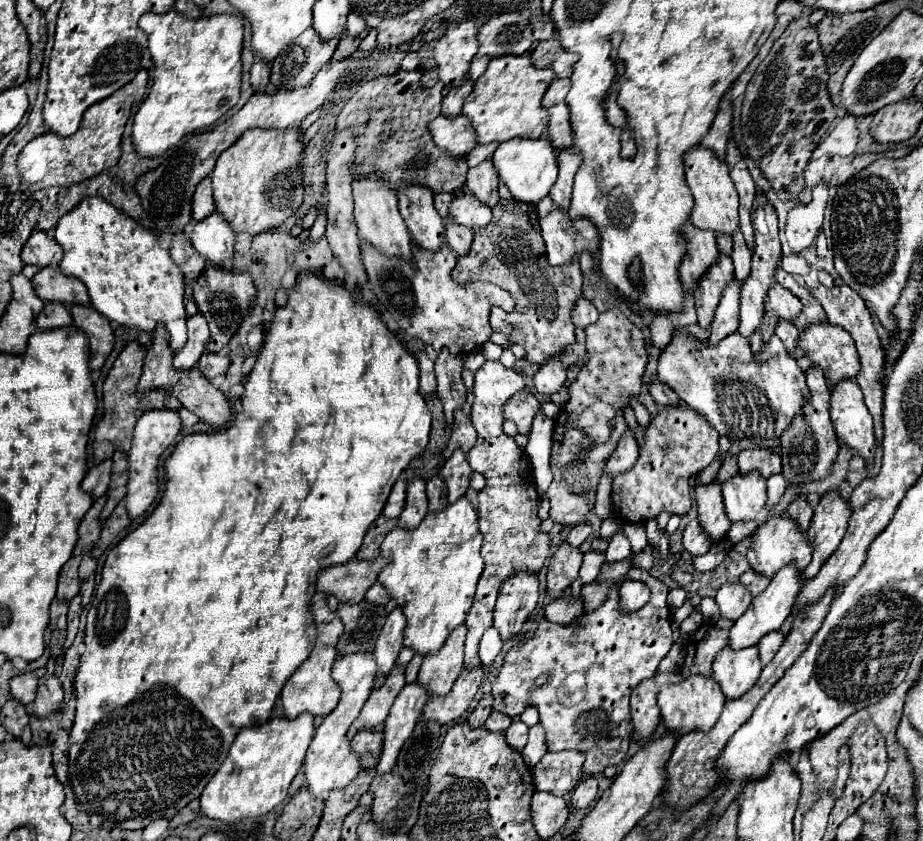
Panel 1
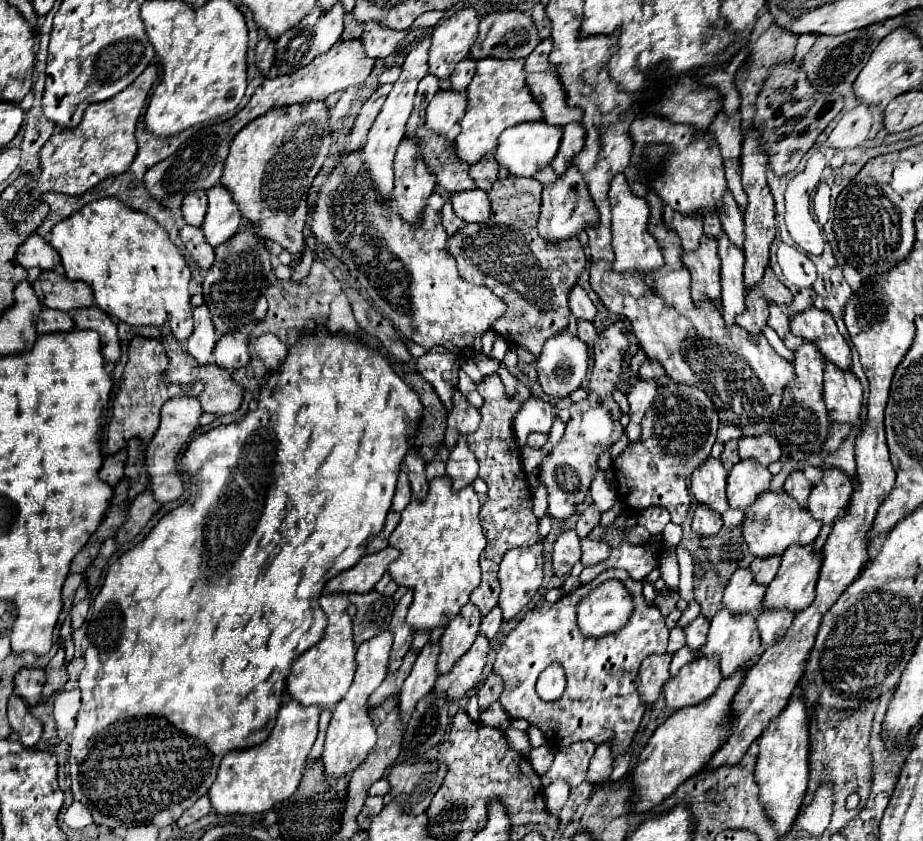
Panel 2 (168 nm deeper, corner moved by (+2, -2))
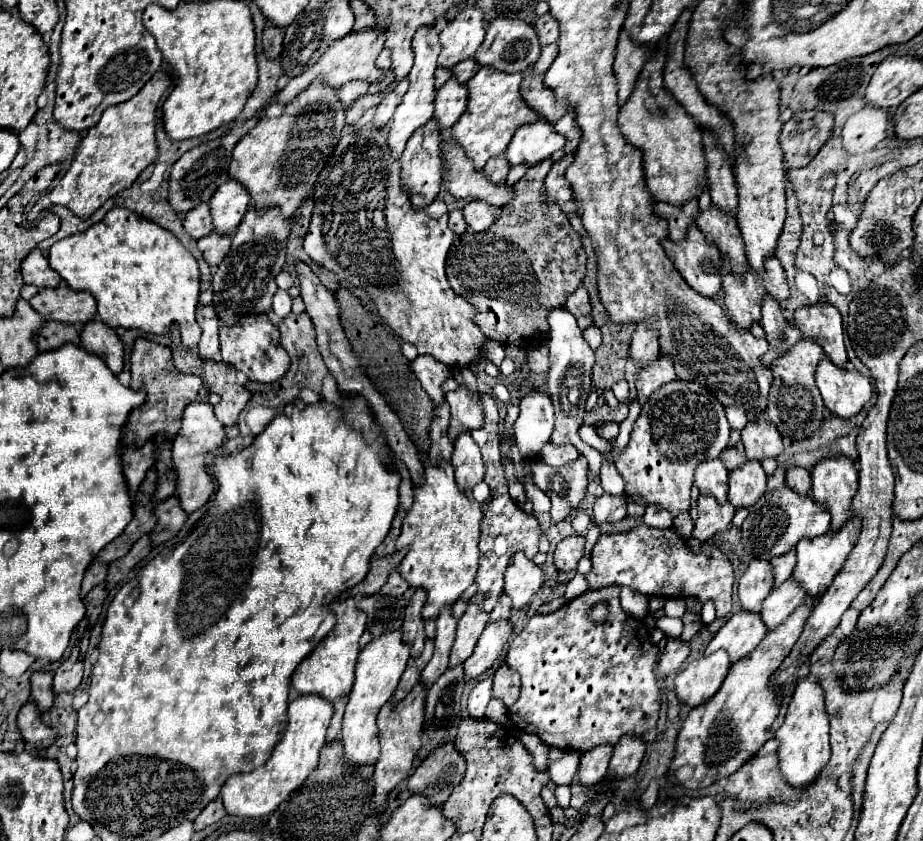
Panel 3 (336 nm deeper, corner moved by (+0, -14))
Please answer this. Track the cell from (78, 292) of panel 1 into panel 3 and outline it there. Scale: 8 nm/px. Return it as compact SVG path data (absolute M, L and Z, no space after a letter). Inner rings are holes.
M70 287L40 289L30 305L46 321L62 321L70 325L84 325L94 319L96 299L88 291L74 291Z

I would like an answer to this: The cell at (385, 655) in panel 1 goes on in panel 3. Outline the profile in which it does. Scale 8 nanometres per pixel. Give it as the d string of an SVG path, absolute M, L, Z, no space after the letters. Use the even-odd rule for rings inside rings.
M416 589L416 593L412 595L412 599L406 605L404 611L404 623L402 623L402 635L404 641L412 647L412 657L420 655L426 635L424 635L424 619L420 617L420 611L426 603L426 591L424 589Z

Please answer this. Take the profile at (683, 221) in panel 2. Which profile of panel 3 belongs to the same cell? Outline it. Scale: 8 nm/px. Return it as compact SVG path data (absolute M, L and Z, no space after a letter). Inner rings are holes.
M690 199L684 205L670 205L664 201L654 201L654 213L668 219L668 237L672 241L682 241L690 223L694 223L698 213L698 199Z

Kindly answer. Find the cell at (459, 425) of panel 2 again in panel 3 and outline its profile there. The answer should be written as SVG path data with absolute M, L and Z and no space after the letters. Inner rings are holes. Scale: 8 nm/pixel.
M460 385L452 395L446 395L446 401L450 405L450 441L454 441L464 431L480 429L484 423L484 411L482 411L482 399L480 393L470 391L468 387Z

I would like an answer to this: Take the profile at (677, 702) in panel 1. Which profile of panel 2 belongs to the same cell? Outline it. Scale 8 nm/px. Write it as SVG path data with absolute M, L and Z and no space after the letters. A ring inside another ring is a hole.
M704 655L696 657L664 685L666 707L670 711L680 711L688 705L698 705L710 695L714 695L720 681L722 675L718 667L718 659Z

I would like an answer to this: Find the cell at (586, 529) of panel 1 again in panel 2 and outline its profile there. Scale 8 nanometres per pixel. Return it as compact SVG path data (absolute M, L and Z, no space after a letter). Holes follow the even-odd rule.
M594 505L588 507L588 509L580 515L580 519L578 519L578 523L576 523L576 533L578 533L578 537L580 537L580 539L588 537L588 533L598 525L598 521L600 521L600 511L598 511Z

